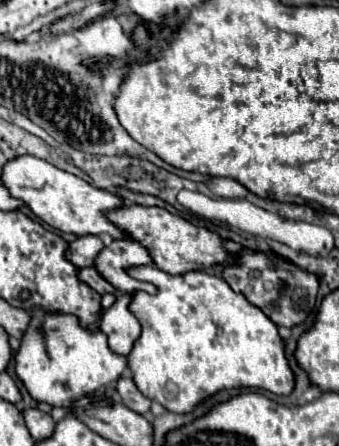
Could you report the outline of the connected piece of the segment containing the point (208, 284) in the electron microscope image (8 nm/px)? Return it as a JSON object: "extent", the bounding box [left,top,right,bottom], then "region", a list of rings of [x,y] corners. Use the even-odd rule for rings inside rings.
{"extent":[127,265,295,413],"region":[[[155,265],[133,267],[129,269],[129,275],[141,281],[149,281],[159,289],[157,295],[137,291],[131,303],[131,311],[141,321],[143,331],[127,355],[127,361],[129,369],[133,371],[135,385],[145,397],[161,403],[171,413],[191,413],[199,403],[223,389],[255,387],[275,395],[289,395],[295,389],[295,375],[289,367],[285,343],[277,331],[277,325],[265,317],[261,309],[249,305],[241,293],[229,289],[225,279],[207,271],[169,275],[161,269],[155,269]]]}

